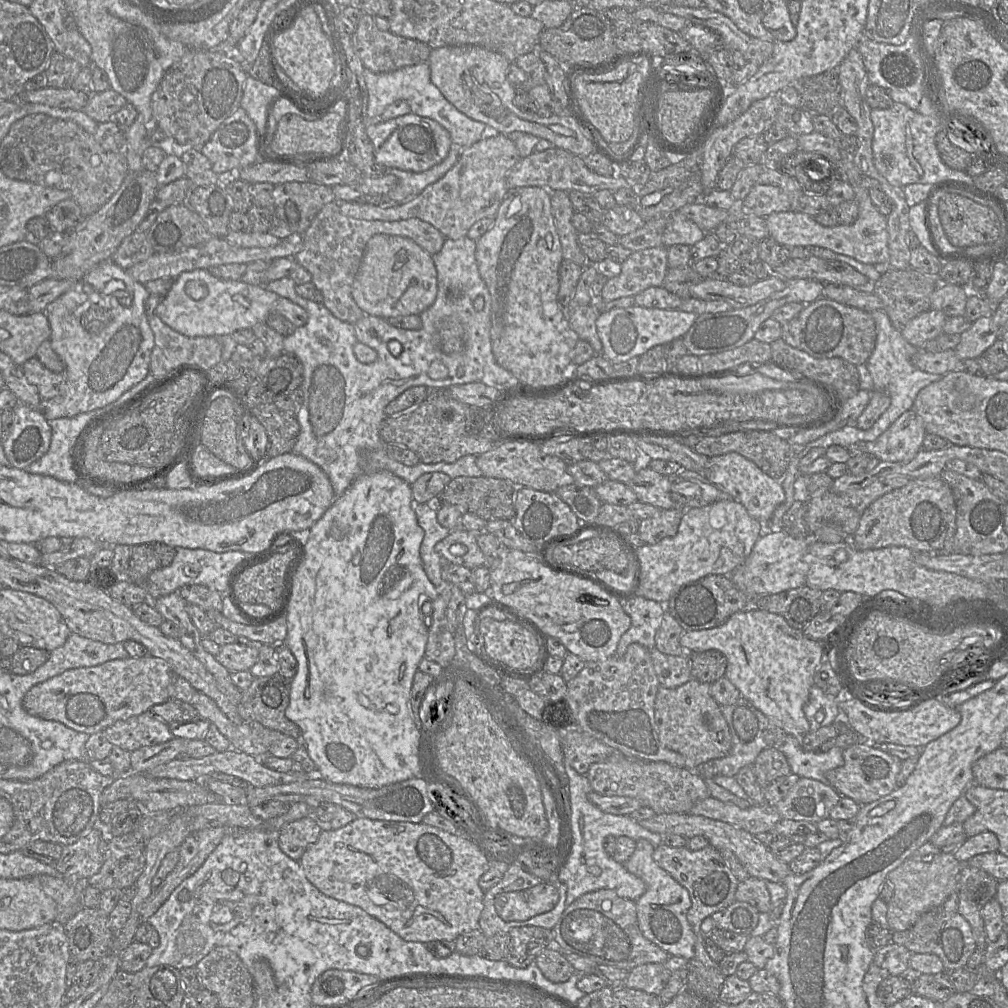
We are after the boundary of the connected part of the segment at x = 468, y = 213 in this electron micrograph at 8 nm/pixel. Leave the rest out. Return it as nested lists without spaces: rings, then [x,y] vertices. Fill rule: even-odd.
[[[490,131],[478,142],[463,148],[453,167],[413,199],[386,207],[359,204],[354,201],[337,202],[342,214],[348,217],[381,221],[419,218],[432,224],[446,238],[457,240],[467,236],[471,226],[478,220],[495,217],[509,191],[507,174],[520,159],[517,148],[509,136]]]

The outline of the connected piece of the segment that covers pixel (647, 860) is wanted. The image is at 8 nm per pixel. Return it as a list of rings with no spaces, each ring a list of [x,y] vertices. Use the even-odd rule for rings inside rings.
[[[639,839],[631,857],[625,863],[621,863],[646,885],[645,893],[636,901],[638,925],[647,939],[669,955],[691,960],[694,956],[695,935],[686,917],[691,907],[690,896],[683,886],[654,861],[654,848],[648,840]]]

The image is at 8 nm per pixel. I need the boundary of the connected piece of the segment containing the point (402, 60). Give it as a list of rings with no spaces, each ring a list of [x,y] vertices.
[[[366,13],[356,25],[353,46],[364,67],[376,73],[391,72],[405,66],[426,62],[432,50],[428,44],[417,39],[402,37],[391,31],[381,31],[376,26],[373,16]]]

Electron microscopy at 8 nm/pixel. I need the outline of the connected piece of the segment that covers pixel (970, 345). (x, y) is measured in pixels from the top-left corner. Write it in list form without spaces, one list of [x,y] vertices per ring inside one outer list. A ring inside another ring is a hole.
[[[991,315],[981,317],[960,334],[960,342],[954,352],[963,362],[966,359],[977,359],[999,338],[1000,328]]]

